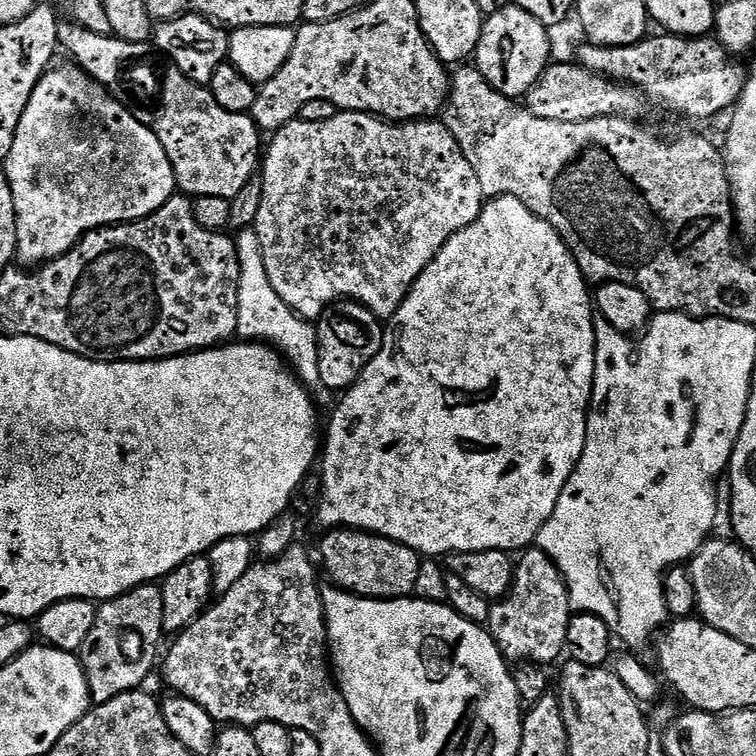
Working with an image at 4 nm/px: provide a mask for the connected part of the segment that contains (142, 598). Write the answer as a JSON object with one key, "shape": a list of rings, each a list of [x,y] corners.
{"shape":[[[159,583],[144,584],[113,600],[103,601],[96,610],[94,630],[90,630],[78,653],[88,678],[93,705],[110,702],[110,698],[118,698],[118,694],[123,692],[137,691],[143,685],[140,683],[151,674],[152,667],[155,664],[157,667],[161,655],[160,639],[165,639],[165,636]]]}

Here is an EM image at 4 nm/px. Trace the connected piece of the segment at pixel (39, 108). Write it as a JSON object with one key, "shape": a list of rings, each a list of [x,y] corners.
{"shape":[[[53,67],[44,73],[38,86],[34,86],[34,94],[30,94],[26,110],[20,114],[18,130],[14,134],[14,146],[10,146],[10,154],[2,162],[2,171],[8,175],[8,185],[12,187],[14,210],[16,211],[16,256],[19,263],[24,266],[43,266],[50,260],[56,260],[62,254],[69,252],[88,232],[111,228],[117,224],[131,224],[133,220],[140,220],[144,216],[154,214],[178,192],[172,163],[162,142],[156,137],[156,129],[148,128],[142,122],[138,122],[138,118],[126,104],[120,103],[115,96],[108,92],[107,88],[89,76],[83,68],[71,67]]]}

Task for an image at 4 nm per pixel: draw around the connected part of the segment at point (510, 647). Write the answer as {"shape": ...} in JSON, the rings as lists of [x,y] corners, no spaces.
{"shape":[[[538,546],[529,547],[520,558],[512,589],[504,599],[489,607],[486,627],[504,659],[513,665],[549,666],[560,655],[564,656],[568,647],[568,631],[574,615],[568,583]]]}

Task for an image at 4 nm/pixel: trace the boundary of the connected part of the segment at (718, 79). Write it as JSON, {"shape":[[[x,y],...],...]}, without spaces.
{"shape":[[[652,34],[636,44],[613,48],[581,43],[578,62],[608,80],[631,84],[645,97],[653,96],[694,120],[708,120],[736,107],[743,93],[746,68],[736,61],[739,59],[734,58],[733,53],[712,38],[659,35]]]}

